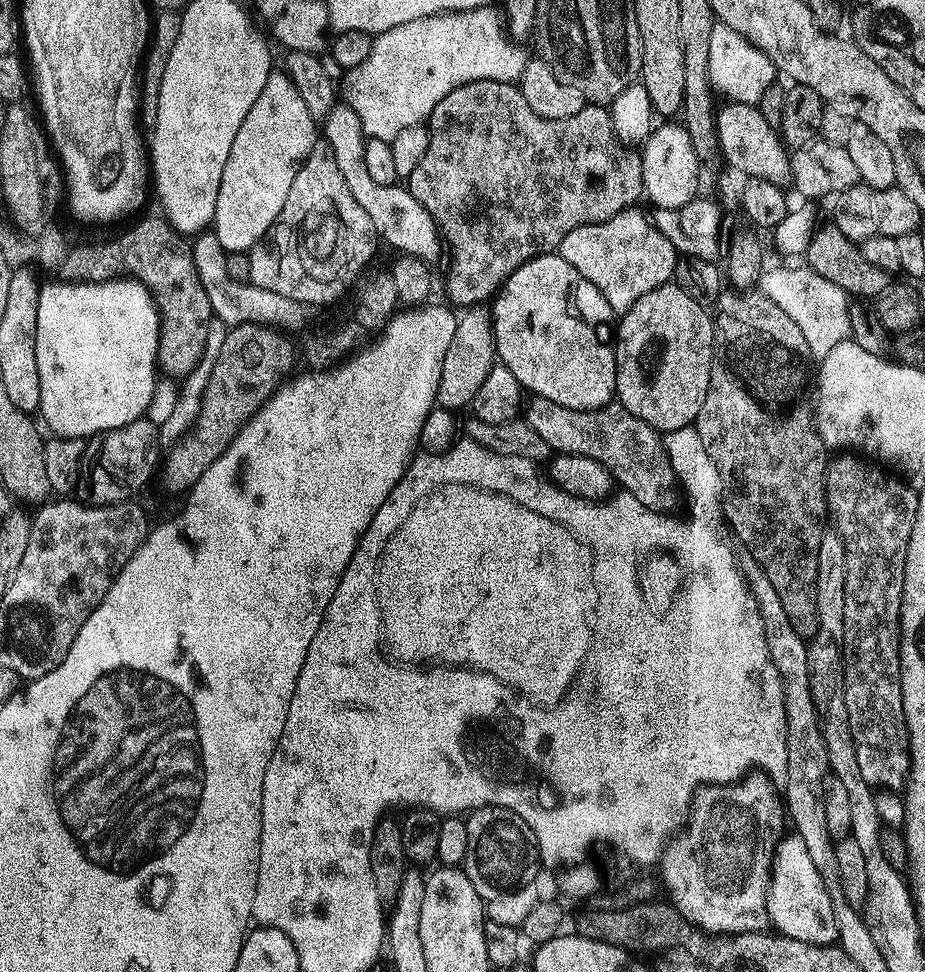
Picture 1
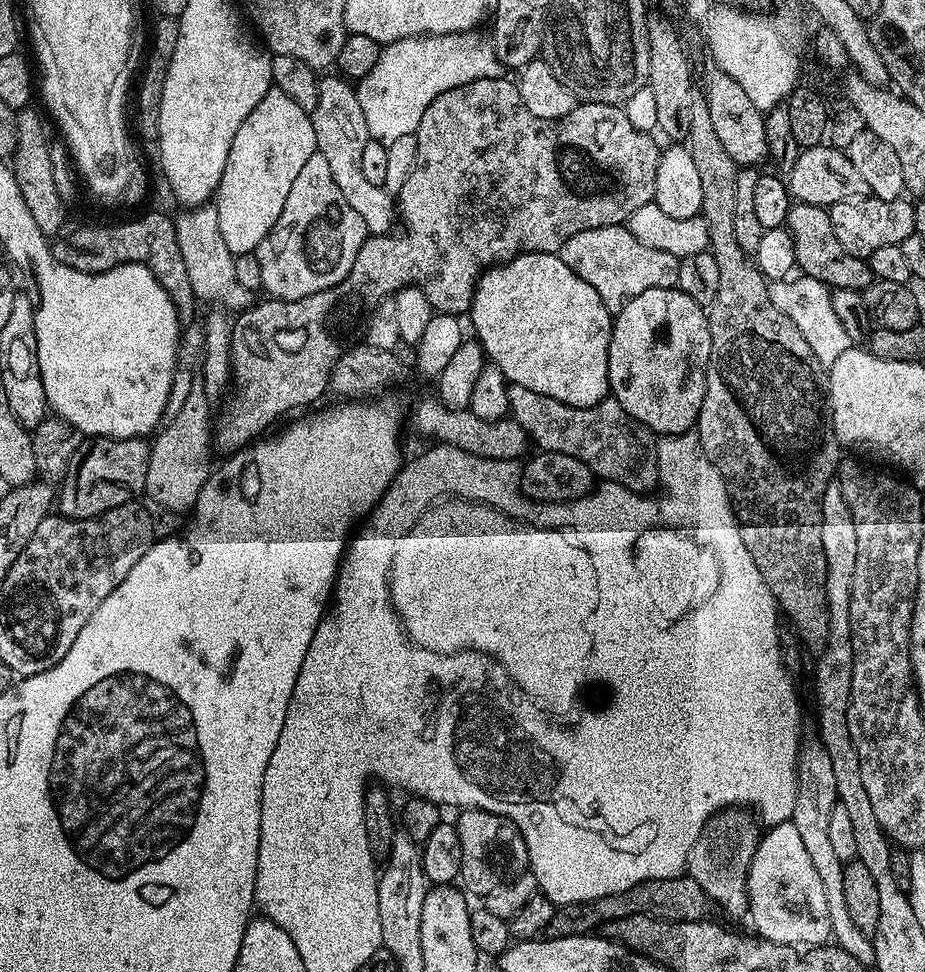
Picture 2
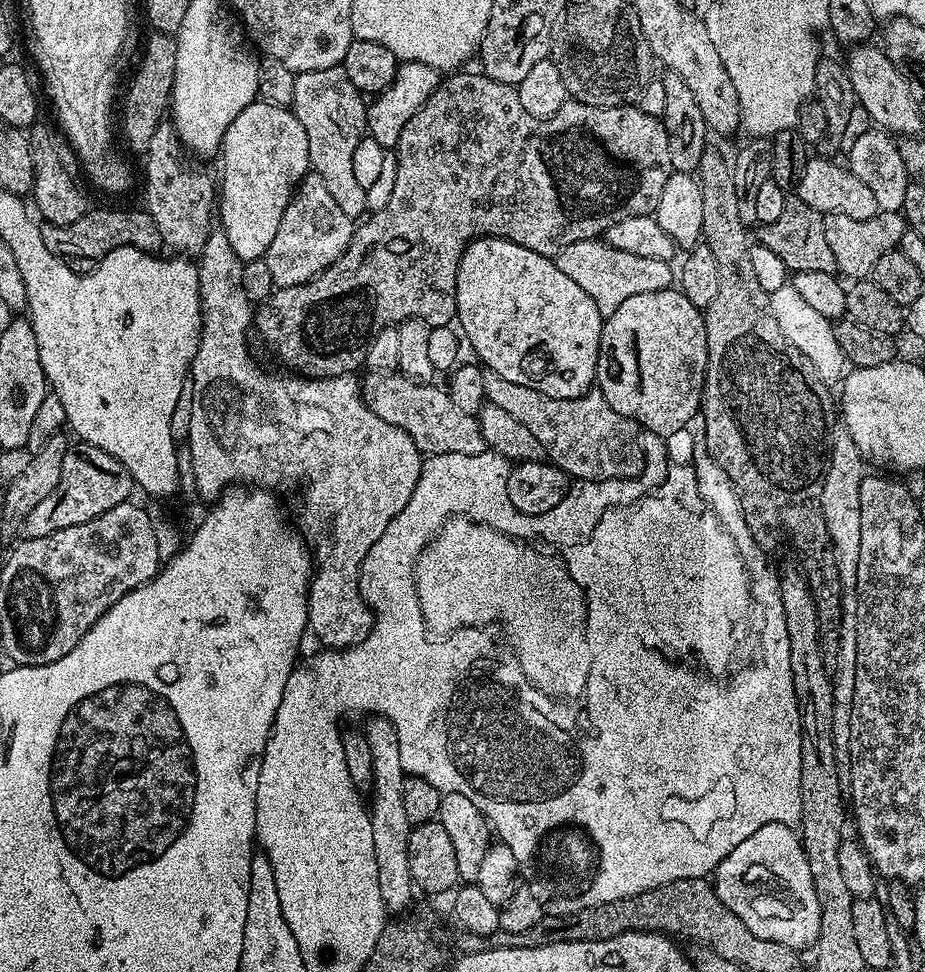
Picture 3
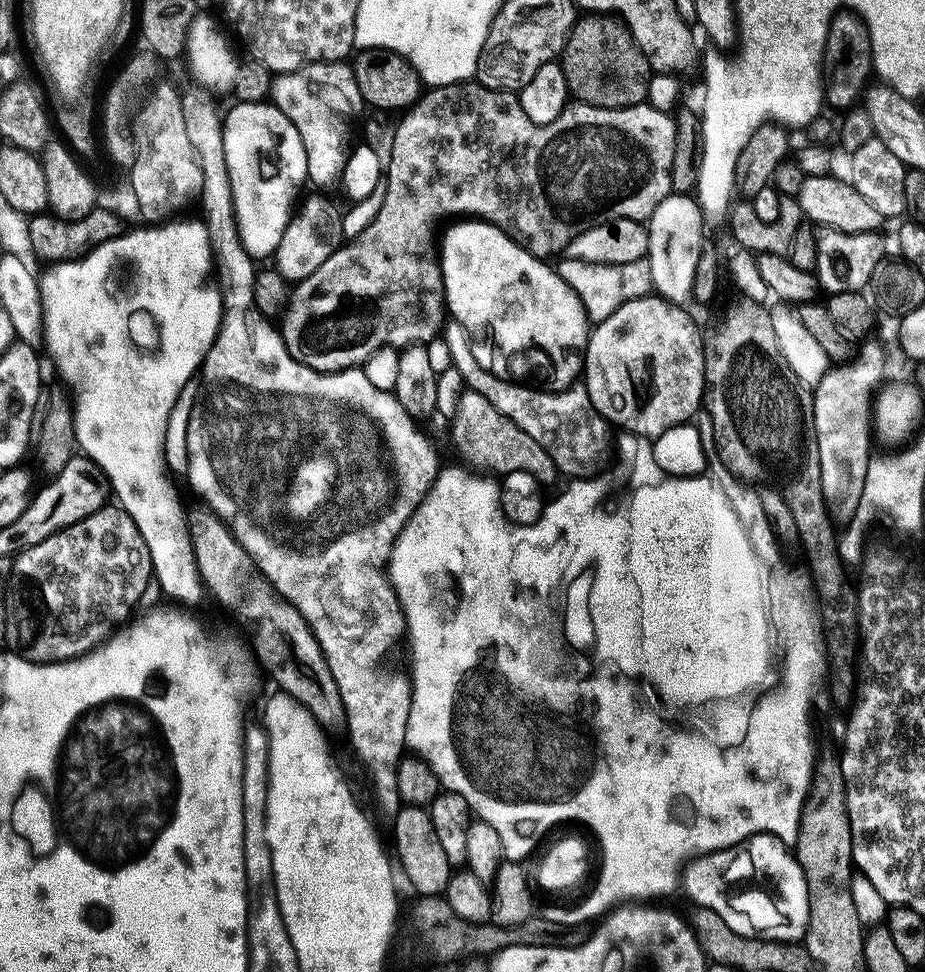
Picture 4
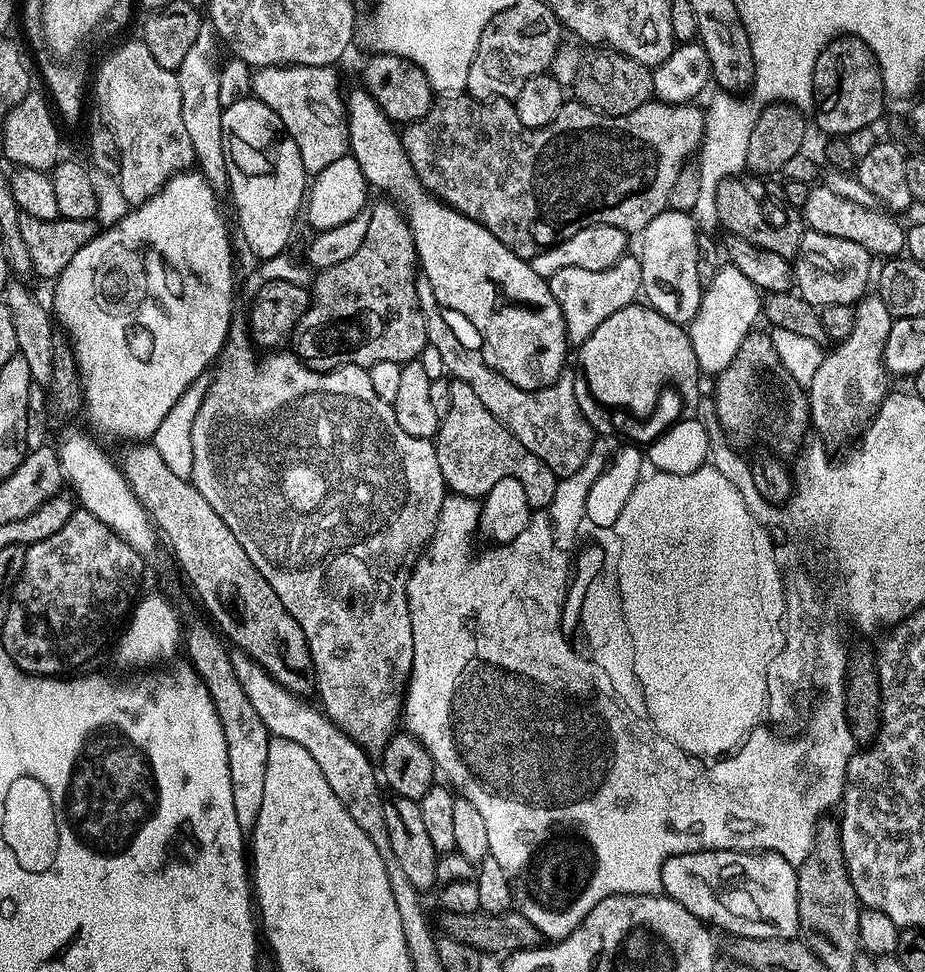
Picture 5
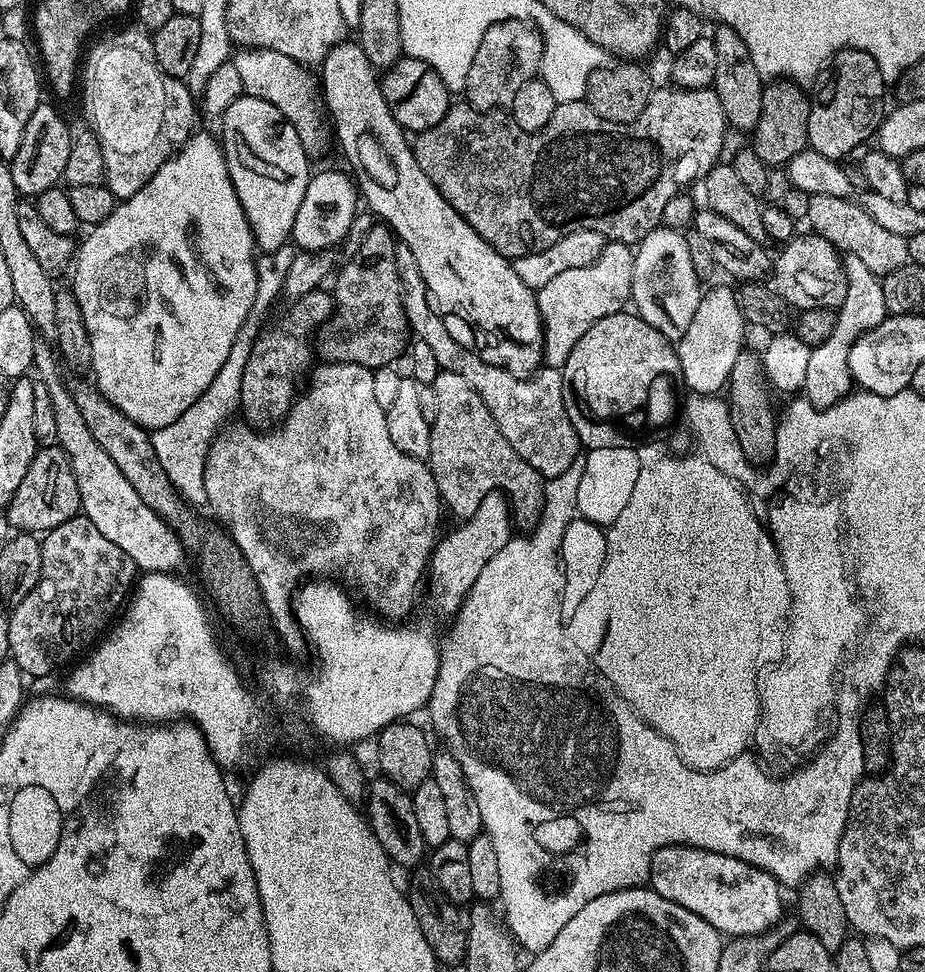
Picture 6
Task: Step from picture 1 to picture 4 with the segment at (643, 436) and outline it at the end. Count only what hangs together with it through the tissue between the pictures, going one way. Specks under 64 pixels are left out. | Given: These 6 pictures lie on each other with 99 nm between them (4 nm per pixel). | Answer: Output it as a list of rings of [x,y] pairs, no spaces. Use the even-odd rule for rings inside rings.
[[[445,323],[442,339],[450,350],[452,367],[458,370],[465,385],[471,391],[482,394],[482,398],[486,398],[486,402],[490,402],[498,414],[506,414],[510,422],[526,430],[526,434],[530,434],[530,438],[534,438],[534,442],[538,442],[538,446],[550,454],[557,473],[564,475],[565,472],[572,476],[568,478],[591,478],[601,471],[600,467],[607,462],[608,451],[612,448],[613,429],[598,414],[598,410],[594,410],[588,391],[583,386],[565,388],[563,392],[545,392],[514,380],[498,378],[492,373],[491,367],[476,361],[469,334],[461,324]]]

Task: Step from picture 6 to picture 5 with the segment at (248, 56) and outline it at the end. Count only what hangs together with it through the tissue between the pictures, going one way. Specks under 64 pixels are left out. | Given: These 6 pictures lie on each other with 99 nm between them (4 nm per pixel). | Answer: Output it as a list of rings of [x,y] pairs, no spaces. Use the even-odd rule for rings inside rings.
[[[275,64],[269,68],[257,68],[252,74],[251,95],[262,101],[286,126],[288,133],[294,138],[298,146],[298,154],[302,158],[305,173],[317,174],[338,161],[343,156],[349,155],[348,147],[348,118],[346,115],[346,96],[340,93],[340,80],[336,77],[335,67],[329,66],[302,66],[301,64]]]

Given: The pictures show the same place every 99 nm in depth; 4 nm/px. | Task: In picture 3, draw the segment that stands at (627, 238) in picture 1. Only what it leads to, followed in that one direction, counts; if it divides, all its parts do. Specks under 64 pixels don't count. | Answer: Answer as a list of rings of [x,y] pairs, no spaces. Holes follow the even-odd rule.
[[[603,239],[583,240],[566,246],[554,257],[558,270],[566,274],[594,298],[600,315],[607,318],[626,302],[626,298],[634,298],[634,294],[650,294],[663,288],[673,287],[674,268],[669,261],[658,258],[638,258],[638,254],[626,254],[610,246]],[[672,267],[672,268],[671,268]]]

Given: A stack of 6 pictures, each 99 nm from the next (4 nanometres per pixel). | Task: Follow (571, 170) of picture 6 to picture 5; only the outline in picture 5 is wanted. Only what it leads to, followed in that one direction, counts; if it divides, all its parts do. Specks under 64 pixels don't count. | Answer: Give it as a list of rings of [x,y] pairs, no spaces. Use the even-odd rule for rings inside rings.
[[[453,92],[433,99],[431,110],[422,119],[413,120],[403,129],[402,139],[416,176],[436,199],[443,200],[449,208],[456,209],[463,216],[469,216],[474,222],[490,230],[490,234],[494,234],[494,238],[498,238],[498,242],[502,242],[514,255],[531,261],[532,257],[537,256],[544,248],[570,238],[570,234],[578,234],[578,230],[591,224],[618,226],[618,230],[629,234],[643,233],[647,224],[654,222],[654,218],[658,218],[658,214],[668,208],[670,190],[674,190],[674,182],[678,174],[684,169],[684,165],[689,163],[691,156],[688,155],[691,152],[692,155],[699,153],[703,145],[706,112],[695,108],[696,106],[692,102],[686,104],[649,102],[638,106],[638,110],[630,114],[607,116],[579,102],[566,102],[549,124],[541,128],[527,128],[522,126],[522,118],[518,118],[518,110],[512,100],[476,100],[464,92]]]

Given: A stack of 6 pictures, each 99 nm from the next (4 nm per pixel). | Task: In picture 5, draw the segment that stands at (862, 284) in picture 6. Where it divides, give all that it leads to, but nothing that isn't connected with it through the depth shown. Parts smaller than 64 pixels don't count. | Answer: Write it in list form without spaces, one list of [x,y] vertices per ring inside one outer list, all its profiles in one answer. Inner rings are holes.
[[[868,294],[856,301],[854,305],[856,317],[854,326],[845,340],[839,341],[832,353],[825,355],[820,361],[818,370],[814,373],[812,381],[806,385],[808,394],[808,411],[810,424],[824,436],[848,436],[859,433],[868,421],[876,415],[880,403],[884,400],[884,375],[886,369],[882,363],[884,343],[892,329],[893,316],[886,310],[886,302],[882,302],[879,294]]]

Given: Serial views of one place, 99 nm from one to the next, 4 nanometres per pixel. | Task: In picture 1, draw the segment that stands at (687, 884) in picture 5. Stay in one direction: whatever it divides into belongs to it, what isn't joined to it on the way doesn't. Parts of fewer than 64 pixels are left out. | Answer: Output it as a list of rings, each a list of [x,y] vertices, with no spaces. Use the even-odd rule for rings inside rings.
[[[788,835],[781,839],[772,860],[772,881],[768,884],[768,917],[771,927],[781,936],[798,938],[798,942],[835,945],[838,926],[834,922],[834,906],[830,902],[830,894],[826,894],[826,886],[822,878],[818,878],[818,870],[814,870],[814,862],[810,862],[810,854],[802,847],[800,837]]]

